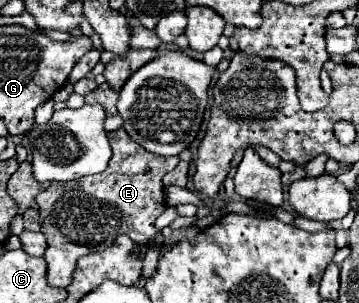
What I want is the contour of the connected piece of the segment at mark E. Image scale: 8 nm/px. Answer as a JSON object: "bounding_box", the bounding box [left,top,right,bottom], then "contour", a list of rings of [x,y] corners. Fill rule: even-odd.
{"bounding_box":[36,129,180,287],"contour":[[[124,129],[108,133],[108,139],[113,154],[106,171],[78,181],[52,183],[36,197],[42,233],[48,239],[44,259],[48,263],[48,283],[52,287],[68,287],[76,261],[82,255],[108,247],[116,233],[126,233],[138,243],[146,243],[158,233],[154,221],[166,209],[162,177],[172,171],[180,159],[144,151],[144,147],[132,141]],[[74,193],[82,193],[84,199],[76,197]]]}

